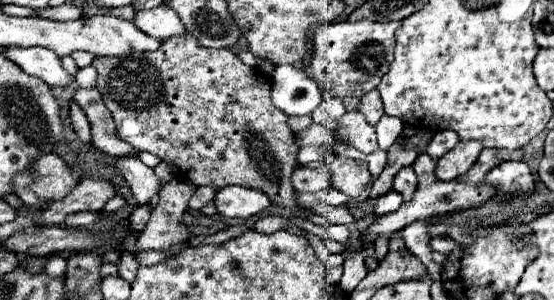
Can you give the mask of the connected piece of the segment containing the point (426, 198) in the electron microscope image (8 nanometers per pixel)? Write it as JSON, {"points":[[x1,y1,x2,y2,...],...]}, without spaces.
{"points":[[420,153,416,157,416,161,412,163,414,171,416,171,416,177,418,177,418,187,414,191,414,197,412,201,404,201,400,205,398,211,390,213,390,215,382,215,378,217,366,231,362,231,358,235,358,243,364,245,366,241,376,241,378,237,392,237,398,229,414,223,414,221,420,221,420,219,428,219,432,215,442,215,442,213,450,213,450,211,456,211,456,209,468,209,468,207,476,207,476,205,482,205,486,201,490,201,494,197,494,191,482,183,478,185,464,185,464,183,444,183,444,181,438,181,436,175,434,175,434,167,436,167,436,161,430,159,426,153]]}

